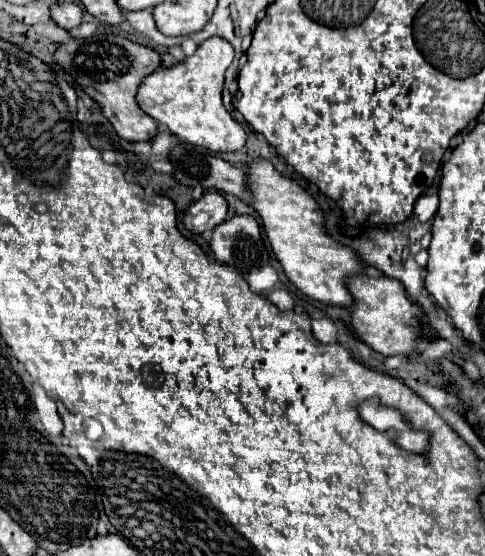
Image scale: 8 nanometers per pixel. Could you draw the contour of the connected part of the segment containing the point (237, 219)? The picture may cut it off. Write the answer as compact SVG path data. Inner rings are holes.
M252 214L232 216L224 220L224 224L218 224L212 232L210 248L222 264L238 268L238 274L242 276L270 264L270 248Z

